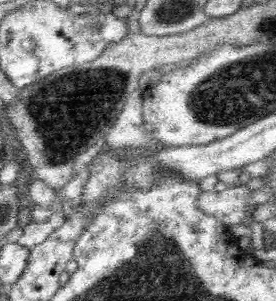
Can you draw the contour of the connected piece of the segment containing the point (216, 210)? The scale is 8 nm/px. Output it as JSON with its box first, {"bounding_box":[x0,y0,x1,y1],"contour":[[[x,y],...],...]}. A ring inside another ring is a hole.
{"bounding_box":[196,184,255,225],"contour":[[[237,184],[221,192],[200,192],[196,206],[201,213],[219,219],[225,225],[245,224],[249,212],[255,208],[249,200],[250,188]]]}

